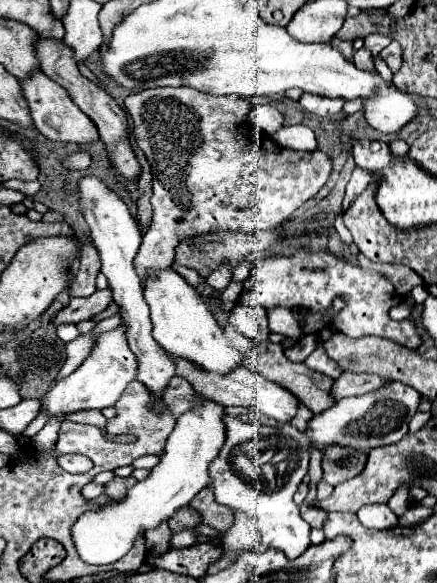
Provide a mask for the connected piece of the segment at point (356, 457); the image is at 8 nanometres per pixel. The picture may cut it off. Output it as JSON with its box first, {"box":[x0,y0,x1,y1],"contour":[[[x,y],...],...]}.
{"box":[322,445,368,485],"contour":[[[330,445],[322,451],[322,469],[324,469],[324,481],[330,485],[338,485],[342,481],[348,481],[356,475],[360,475],[360,469],[364,469],[368,453],[348,449],[342,445]]]}

